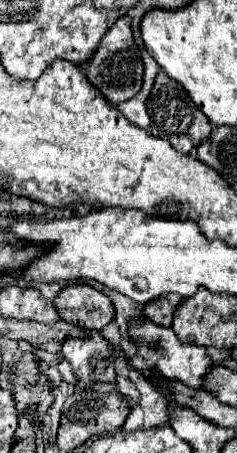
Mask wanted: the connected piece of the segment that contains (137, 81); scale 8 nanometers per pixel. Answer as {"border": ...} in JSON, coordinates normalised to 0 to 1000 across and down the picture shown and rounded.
{"border":[[[515,35],[464,66],[456,75],[430,84],[422,106],[405,110],[405,119],[388,124],[388,132],[363,141],[354,150],[371,177],[447,212],[447,221],[464,230],[489,225],[523,225],[557,212],[574,212],[591,203],[591,185],[599,185],[599,163],[608,163],[608,141],[582,115],[582,102],[565,93],[557,79],[557,62],[540,53],[540,35]]]}

